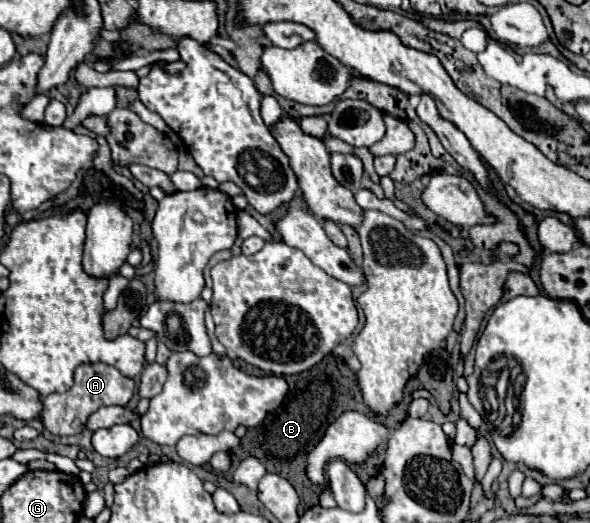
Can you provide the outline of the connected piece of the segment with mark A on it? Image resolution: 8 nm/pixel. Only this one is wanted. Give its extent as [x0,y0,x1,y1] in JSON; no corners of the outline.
[42,364,134,436]

